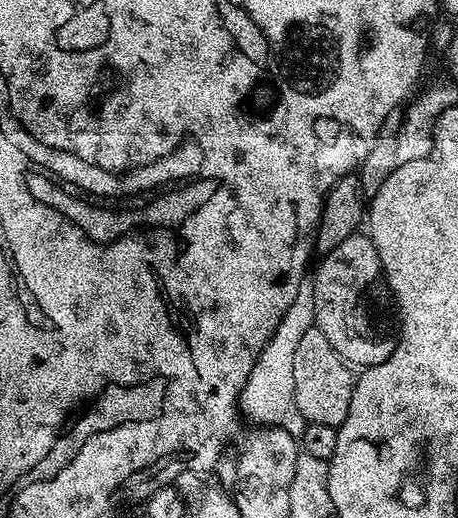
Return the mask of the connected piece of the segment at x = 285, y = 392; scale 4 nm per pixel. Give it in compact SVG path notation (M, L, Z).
M306 281L299 285L299 293L291 301L291 309L283 313L283 321L275 329L267 345L259 353L251 373L241 390L239 411L251 422L257 423L258 428L270 427L285 431L291 437L300 437L307 422L295 403L294 384L294 354L298 348L299 340L303 333L315 325L315 289L312 282Z

